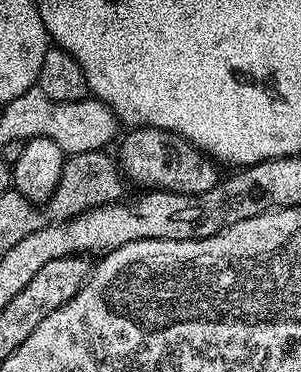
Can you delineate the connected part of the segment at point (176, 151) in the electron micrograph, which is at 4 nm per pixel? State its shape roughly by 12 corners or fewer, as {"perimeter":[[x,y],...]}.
{"perimeter":[[133,127],[120,171],[148,190],[202,194],[217,161],[185,136]]}

